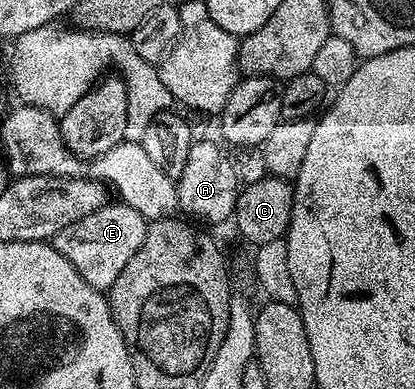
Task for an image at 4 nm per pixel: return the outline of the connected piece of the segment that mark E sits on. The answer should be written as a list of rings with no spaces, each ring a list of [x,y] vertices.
[[[107,203],[103,209],[92,211],[92,215],[84,215],[84,219],[76,219],[76,223],[68,223],[68,227],[64,227],[53,237],[52,244],[68,263],[72,263],[72,267],[93,289],[106,291],[116,283],[120,271],[128,267],[128,259],[132,259],[132,255],[136,255],[136,251],[144,243],[147,224],[147,218],[142,217],[140,211],[121,203]]]

